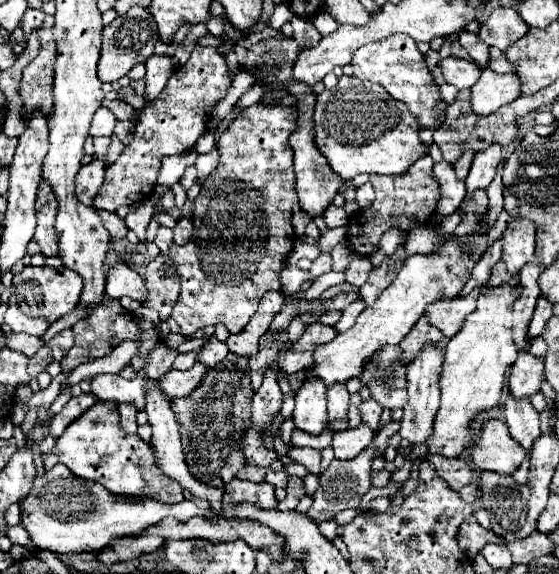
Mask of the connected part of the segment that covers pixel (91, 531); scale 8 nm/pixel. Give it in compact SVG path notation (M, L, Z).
M61 465L61 469L63 469L61 477L59 477L59 467L55 467L49 473L45 473L43 477L35 477L33 489L29 491L29 495L19 505L21 507L21 525L29 531L29 535L31 535L31 539L33 539L37 549L47 549L47 551L53 551L53 553L101 551L115 537L137 535L137 533L141 533L141 529L157 525L165 517L175 517L179 521L185 521L185 519L201 515L201 513L213 513L213 509L199 509L193 501L181 501L177 505L161 505L159 501L153 501L153 499L117 497L117 495L111 495L103 485L79 479L69 469L65 469L63 465Z

